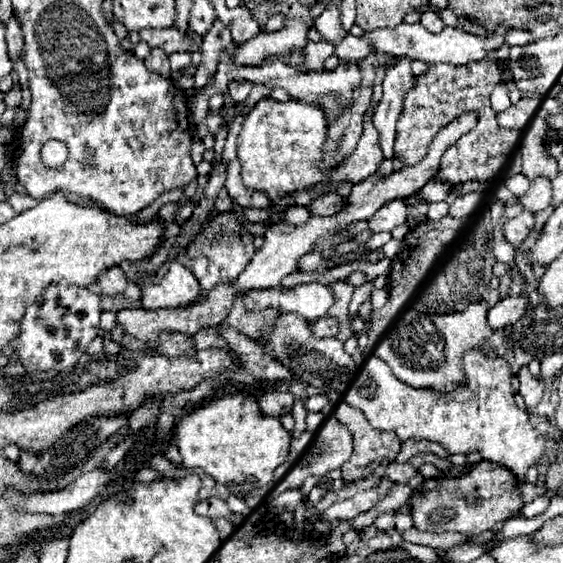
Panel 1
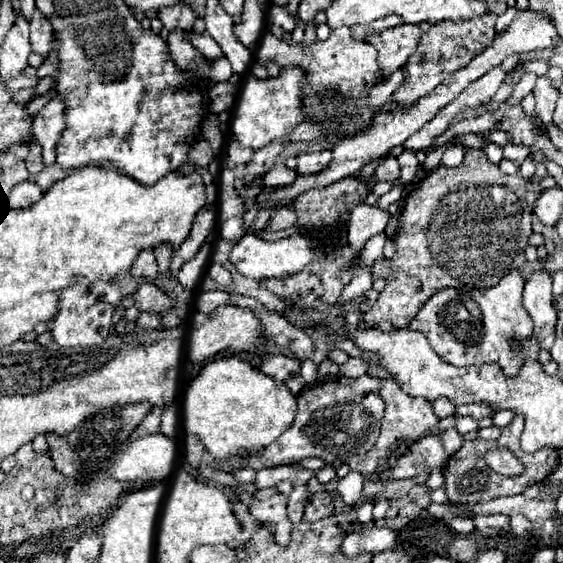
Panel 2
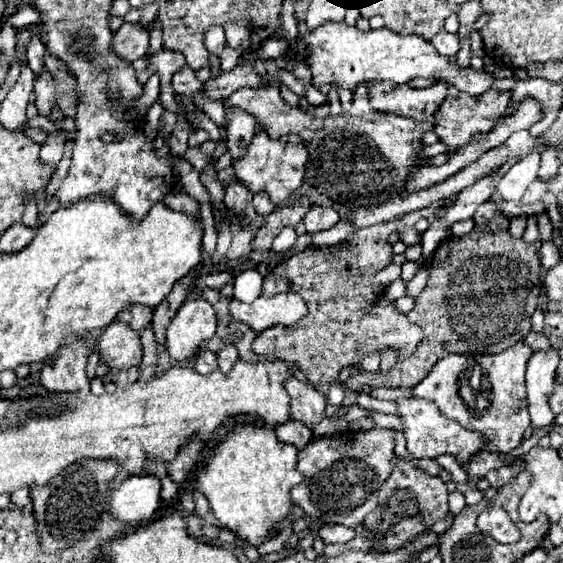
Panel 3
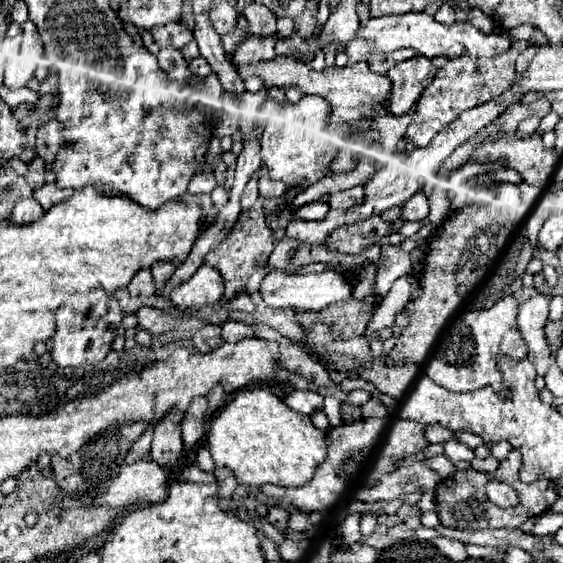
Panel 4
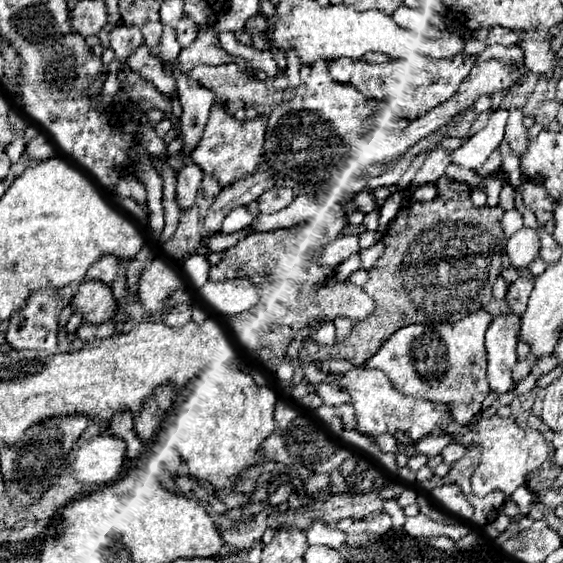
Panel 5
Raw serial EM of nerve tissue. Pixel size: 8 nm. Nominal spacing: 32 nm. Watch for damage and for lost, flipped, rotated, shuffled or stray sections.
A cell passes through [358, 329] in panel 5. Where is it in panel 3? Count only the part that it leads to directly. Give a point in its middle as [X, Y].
[482, 288]

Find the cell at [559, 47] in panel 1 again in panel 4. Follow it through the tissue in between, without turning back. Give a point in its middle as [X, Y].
[557, 68]

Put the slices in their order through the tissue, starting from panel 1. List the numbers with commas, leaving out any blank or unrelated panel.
1, 4, 2, 5, 3

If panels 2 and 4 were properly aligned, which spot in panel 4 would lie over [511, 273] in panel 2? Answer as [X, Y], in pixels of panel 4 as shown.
[507, 298]

